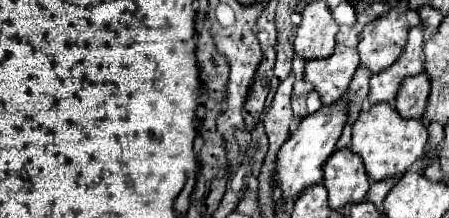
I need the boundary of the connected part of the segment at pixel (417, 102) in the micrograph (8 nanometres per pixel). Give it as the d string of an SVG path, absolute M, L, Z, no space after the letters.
M426 73L404 79L398 97L396 97L396 109L404 119L420 119L426 111L430 95L430 79Z

